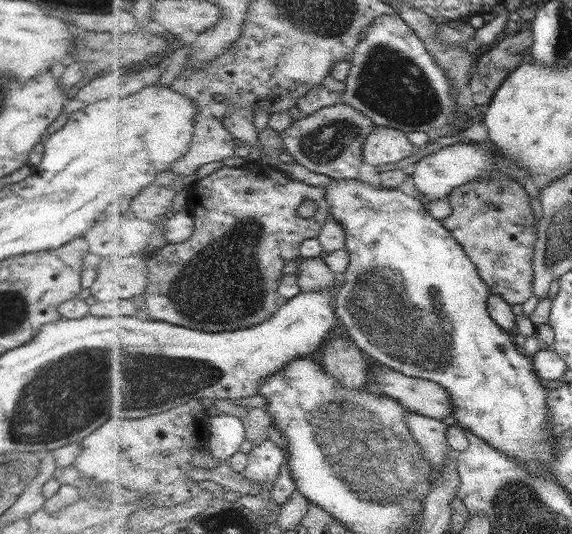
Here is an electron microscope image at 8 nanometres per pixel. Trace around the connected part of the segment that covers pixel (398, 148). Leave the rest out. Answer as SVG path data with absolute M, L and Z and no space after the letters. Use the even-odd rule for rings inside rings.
M381 126L367 139L364 155L367 163L379 167L413 157L416 149L405 131Z

